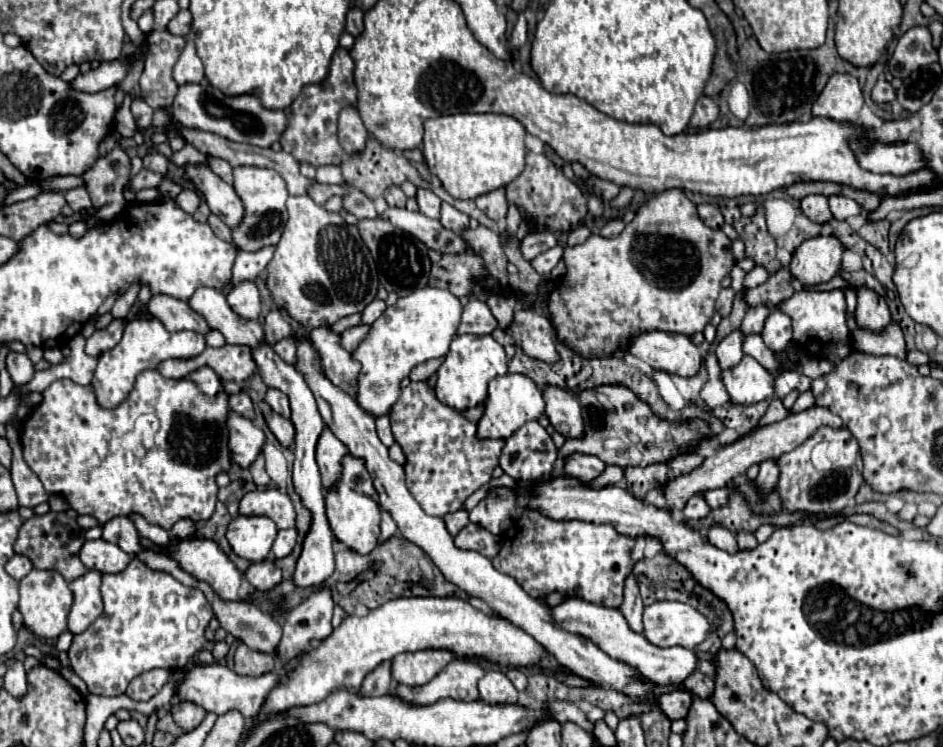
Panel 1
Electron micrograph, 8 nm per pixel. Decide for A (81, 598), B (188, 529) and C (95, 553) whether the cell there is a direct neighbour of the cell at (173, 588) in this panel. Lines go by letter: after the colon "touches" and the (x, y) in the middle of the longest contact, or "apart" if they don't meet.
A: touches (103, 607)
B: apart
C: touches (120, 571)

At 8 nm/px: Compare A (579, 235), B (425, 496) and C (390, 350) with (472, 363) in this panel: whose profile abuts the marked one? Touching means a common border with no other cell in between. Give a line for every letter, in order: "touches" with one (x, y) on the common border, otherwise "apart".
A: apart
B: touches (443, 402)
C: touches (450, 345)

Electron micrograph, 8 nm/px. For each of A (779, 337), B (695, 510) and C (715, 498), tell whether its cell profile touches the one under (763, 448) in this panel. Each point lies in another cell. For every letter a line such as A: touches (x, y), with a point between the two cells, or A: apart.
A: apart
B: touches (690, 498)
C: touches (715, 488)

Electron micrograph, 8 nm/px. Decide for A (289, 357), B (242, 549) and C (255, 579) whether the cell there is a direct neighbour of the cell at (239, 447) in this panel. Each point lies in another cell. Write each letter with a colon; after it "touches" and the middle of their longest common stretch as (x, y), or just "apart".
A: apart
B: apart
C: apart

